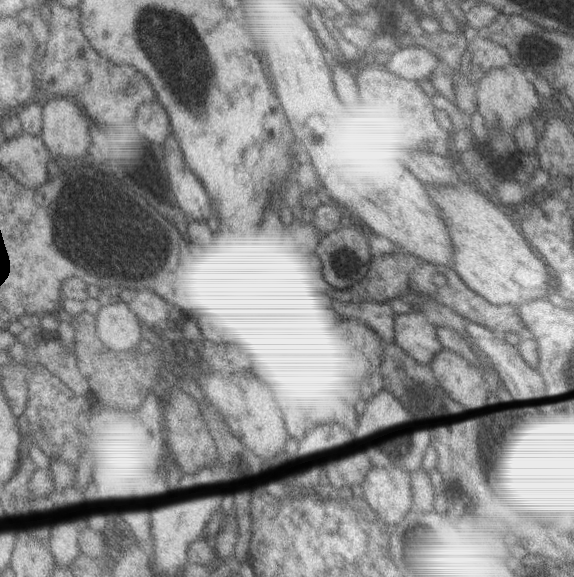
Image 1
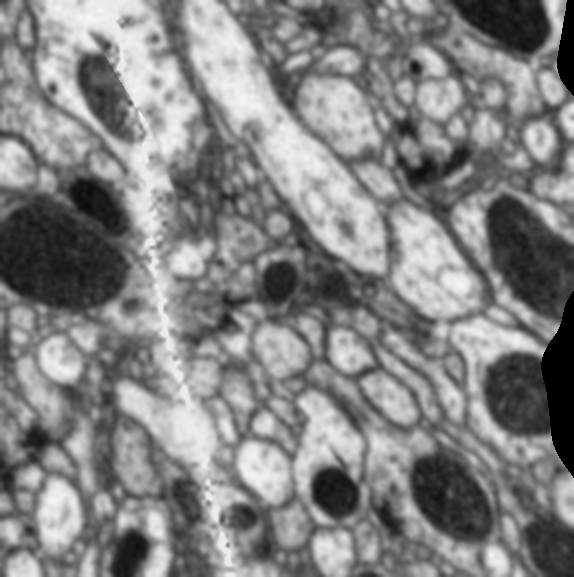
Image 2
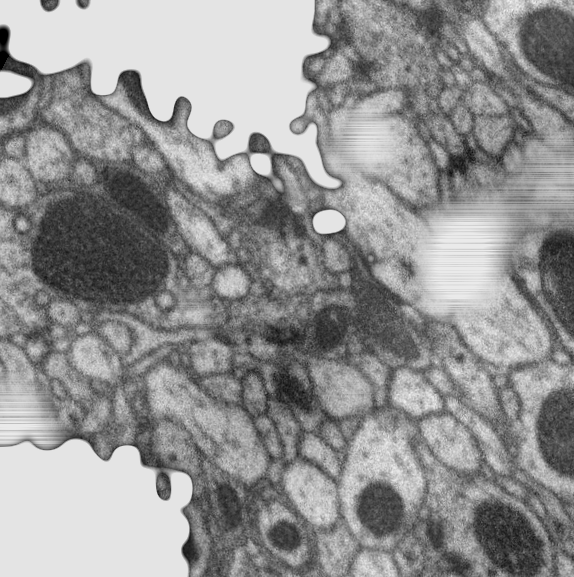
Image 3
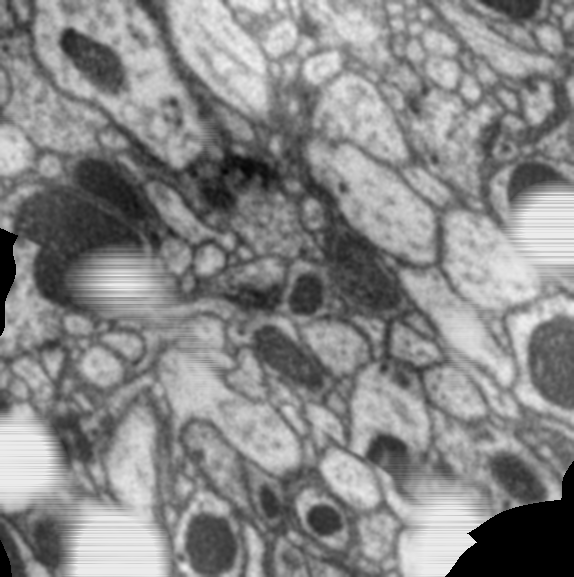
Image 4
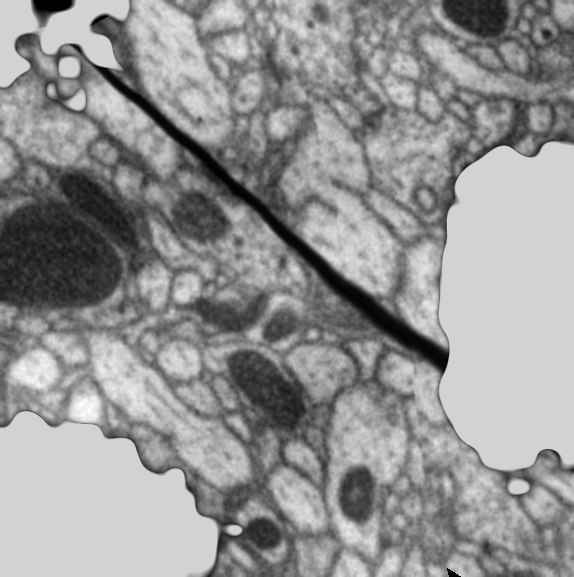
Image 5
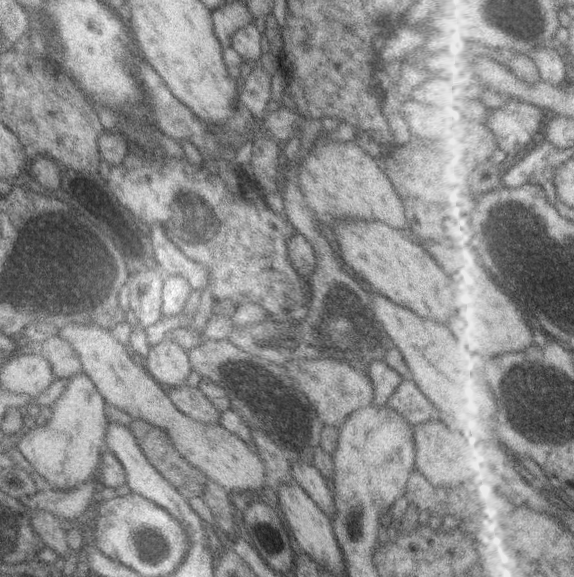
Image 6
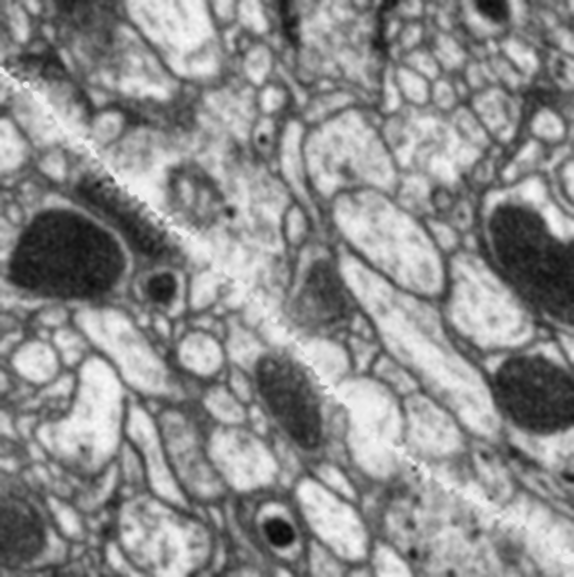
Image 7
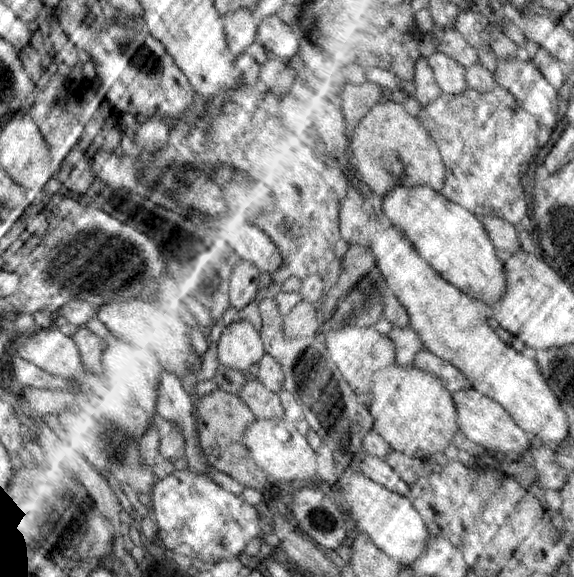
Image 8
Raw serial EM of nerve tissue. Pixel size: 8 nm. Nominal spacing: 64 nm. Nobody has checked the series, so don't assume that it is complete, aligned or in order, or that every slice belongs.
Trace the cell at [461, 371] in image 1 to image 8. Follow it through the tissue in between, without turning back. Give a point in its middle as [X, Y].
[486, 423]

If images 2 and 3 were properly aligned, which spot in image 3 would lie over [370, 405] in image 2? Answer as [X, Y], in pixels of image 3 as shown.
[429, 443]

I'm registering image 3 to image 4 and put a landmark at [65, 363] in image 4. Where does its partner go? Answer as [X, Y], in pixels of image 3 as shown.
[47, 350]

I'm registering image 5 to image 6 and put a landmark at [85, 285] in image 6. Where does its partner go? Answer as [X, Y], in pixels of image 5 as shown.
[79, 278]

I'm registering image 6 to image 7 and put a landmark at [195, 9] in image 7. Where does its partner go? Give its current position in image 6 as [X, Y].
[195, 34]

